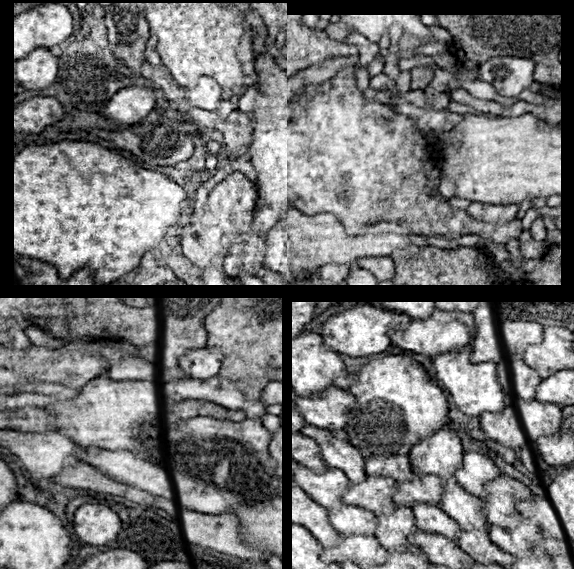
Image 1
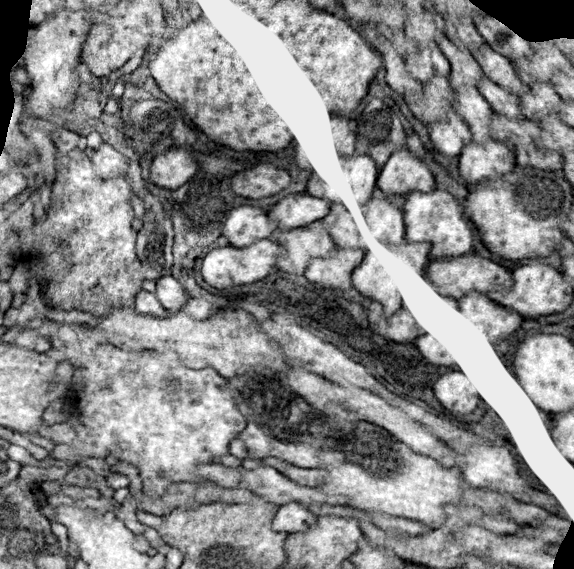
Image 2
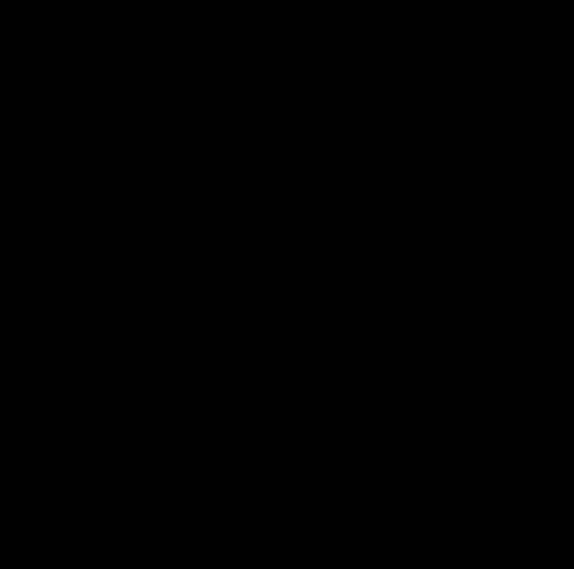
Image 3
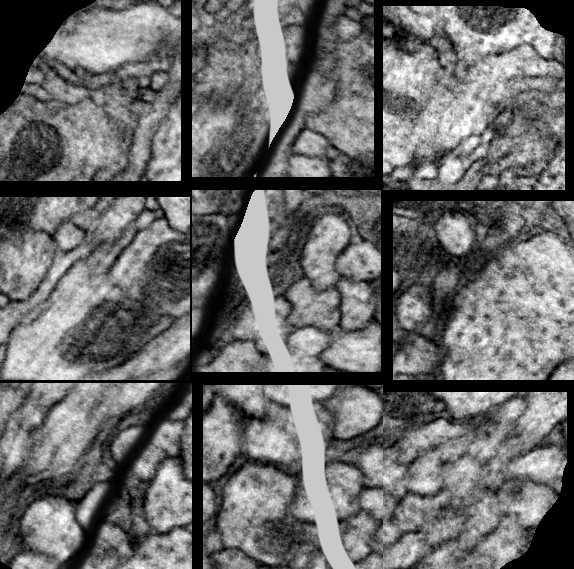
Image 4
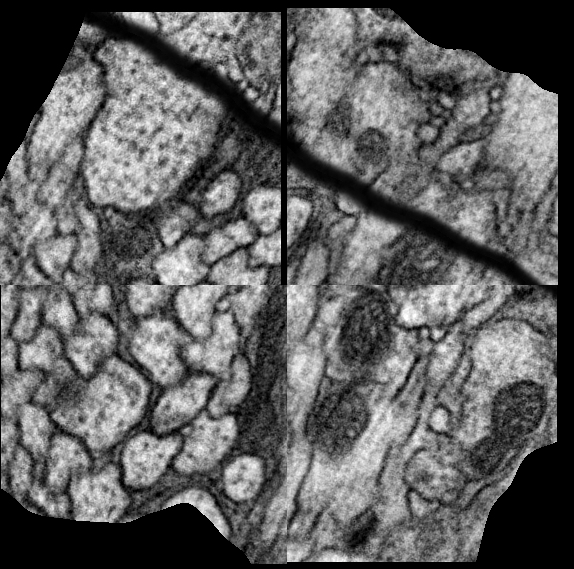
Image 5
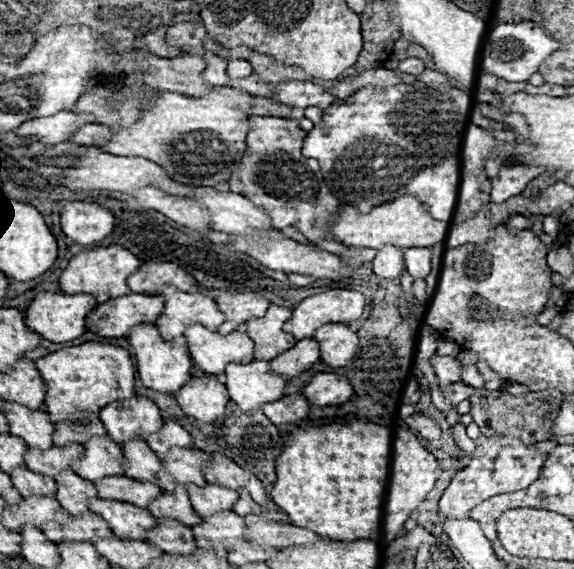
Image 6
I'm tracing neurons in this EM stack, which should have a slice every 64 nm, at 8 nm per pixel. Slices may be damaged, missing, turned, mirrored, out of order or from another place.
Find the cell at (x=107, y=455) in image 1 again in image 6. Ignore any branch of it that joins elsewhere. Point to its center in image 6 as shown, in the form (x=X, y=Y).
(x=231, y=214)

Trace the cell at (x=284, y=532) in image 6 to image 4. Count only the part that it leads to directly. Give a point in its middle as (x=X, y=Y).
(x=486, y=448)

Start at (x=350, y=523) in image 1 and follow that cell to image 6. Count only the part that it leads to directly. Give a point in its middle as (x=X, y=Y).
(x=29, y=483)

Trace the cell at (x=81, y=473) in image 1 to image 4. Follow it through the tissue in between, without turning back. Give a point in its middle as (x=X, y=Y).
(x=129, y=393)

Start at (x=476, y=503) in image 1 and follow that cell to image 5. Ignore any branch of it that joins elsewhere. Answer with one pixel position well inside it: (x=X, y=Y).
(x=57, y=309)

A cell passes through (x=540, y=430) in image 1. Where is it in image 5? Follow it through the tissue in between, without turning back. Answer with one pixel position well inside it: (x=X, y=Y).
(x=179, y=270)

